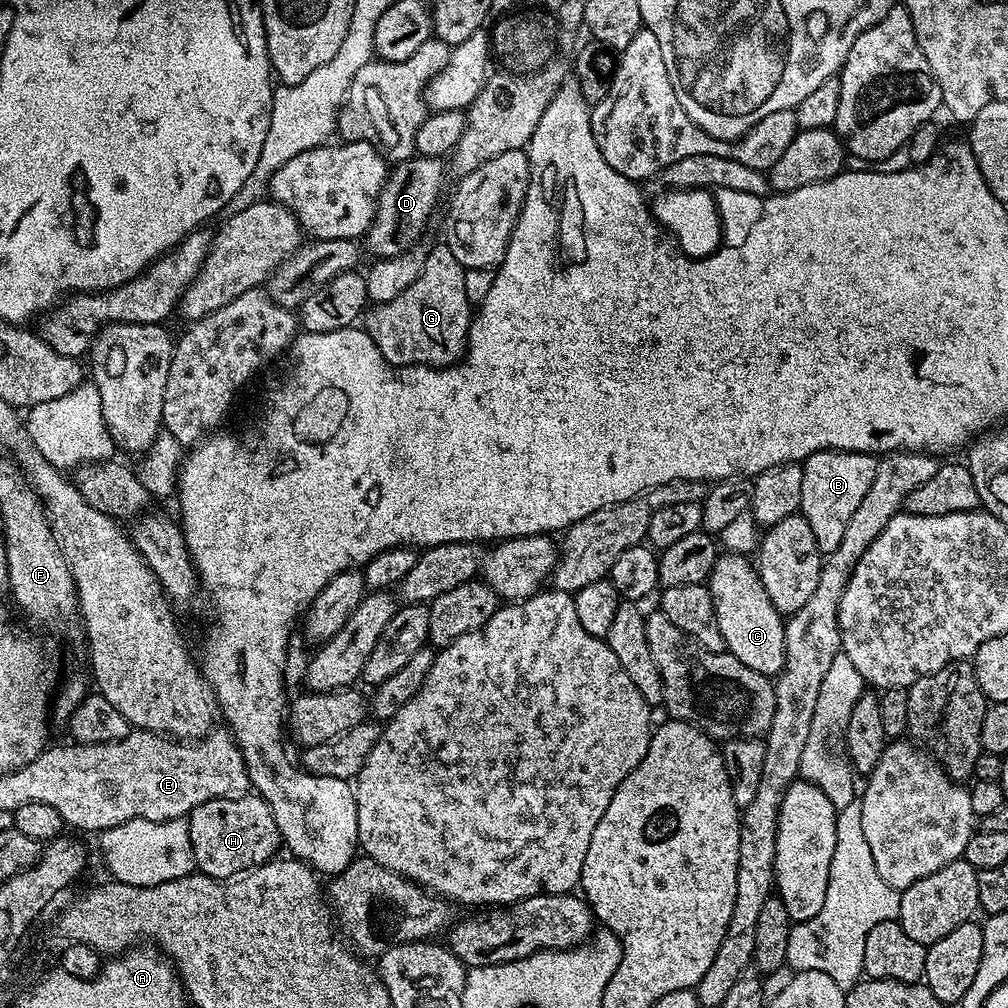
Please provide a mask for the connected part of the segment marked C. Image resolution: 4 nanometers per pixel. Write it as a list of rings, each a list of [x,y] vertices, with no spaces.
[[[725,551],[717,555],[714,570],[706,581],[716,607],[718,630],[722,630],[724,647],[738,662],[758,670],[769,678],[780,675],[784,668],[786,642],[784,641],[785,617],[770,602],[766,586],[762,586],[755,563],[747,555]]]

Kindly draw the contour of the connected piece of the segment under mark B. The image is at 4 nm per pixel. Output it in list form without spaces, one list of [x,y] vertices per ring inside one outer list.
[[[815,452],[802,461],[802,502],[799,515],[810,522],[814,530],[814,542],[818,542],[821,553],[838,550],[854,510],[866,498],[870,482],[874,482],[877,457],[871,452]]]

